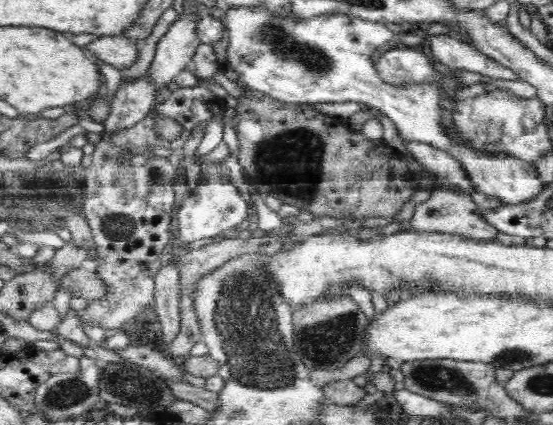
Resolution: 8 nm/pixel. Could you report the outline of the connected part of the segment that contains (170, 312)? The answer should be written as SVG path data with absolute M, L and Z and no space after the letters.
M164 263L154 278L153 309L162 324L162 339L166 348L180 331L180 289L180 272L177 264Z

